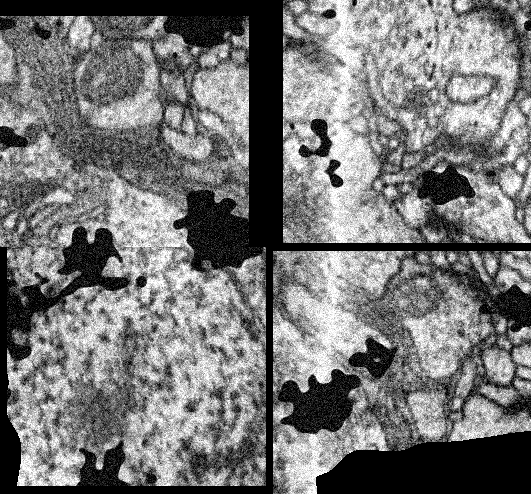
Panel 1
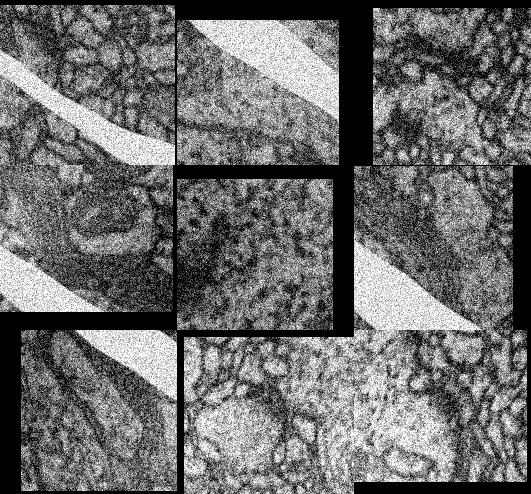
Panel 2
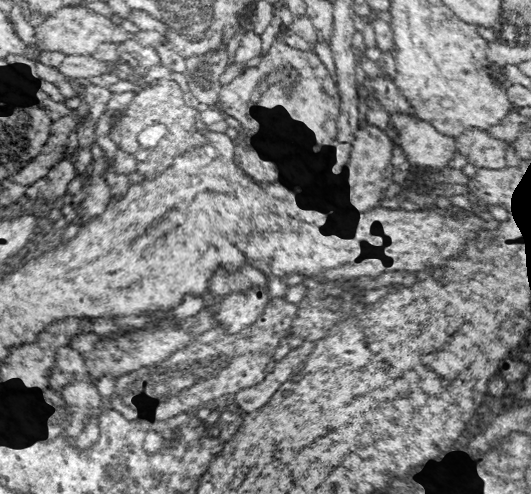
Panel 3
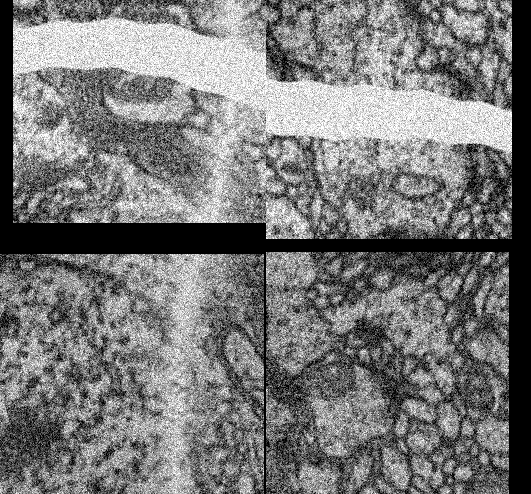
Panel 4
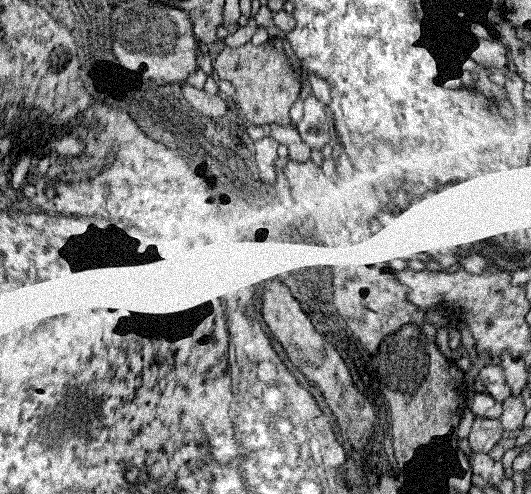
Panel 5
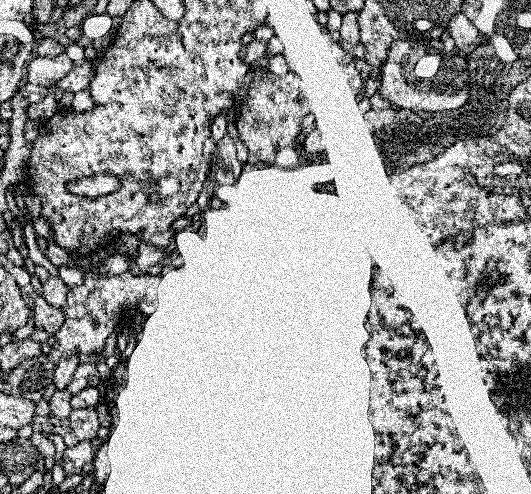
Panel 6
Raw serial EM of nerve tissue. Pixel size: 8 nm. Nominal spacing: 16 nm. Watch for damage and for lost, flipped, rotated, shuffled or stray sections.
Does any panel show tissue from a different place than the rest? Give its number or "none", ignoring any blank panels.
3

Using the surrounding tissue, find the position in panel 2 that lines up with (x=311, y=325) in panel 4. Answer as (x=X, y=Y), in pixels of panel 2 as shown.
(x=500, y=268)

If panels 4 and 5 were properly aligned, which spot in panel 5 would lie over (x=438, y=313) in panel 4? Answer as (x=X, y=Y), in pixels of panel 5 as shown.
(x=521, y=311)

